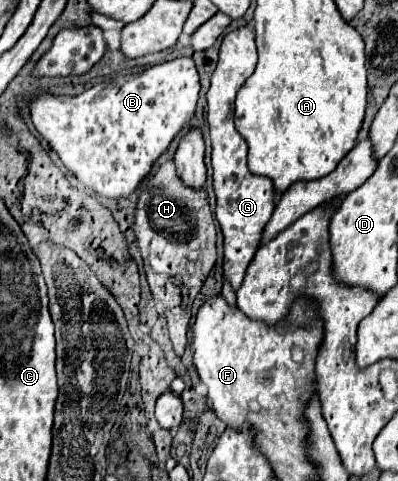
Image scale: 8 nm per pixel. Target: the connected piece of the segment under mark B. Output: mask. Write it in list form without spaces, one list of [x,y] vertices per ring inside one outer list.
[[[178,57],[142,73],[114,77],[108,83],[94,85],[82,95],[50,95],[42,93],[30,101],[30,117],[36,131],[52,145],[62,163],[78,177],[80,183],[104,197],[128,197],[148,175],[152,163],[168,149],[170,141],[190,127],[190,119],[198,101],[198,71],[190,57]]]

